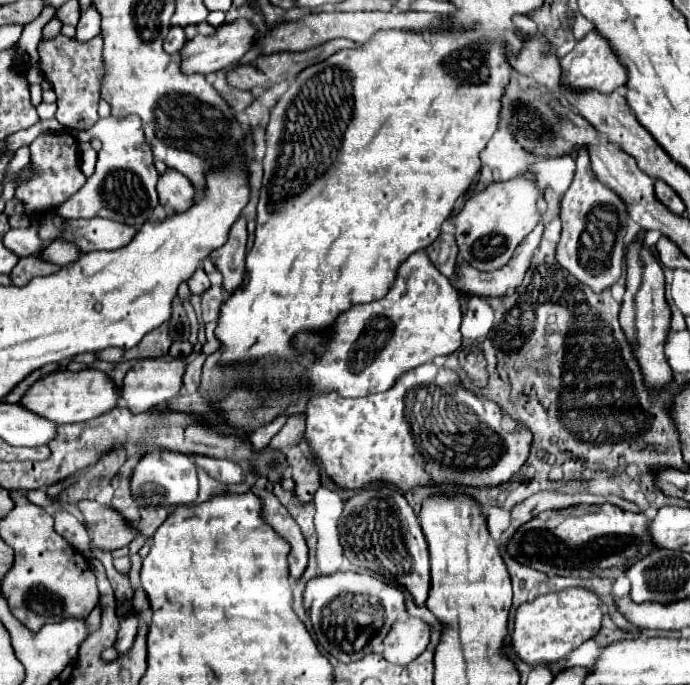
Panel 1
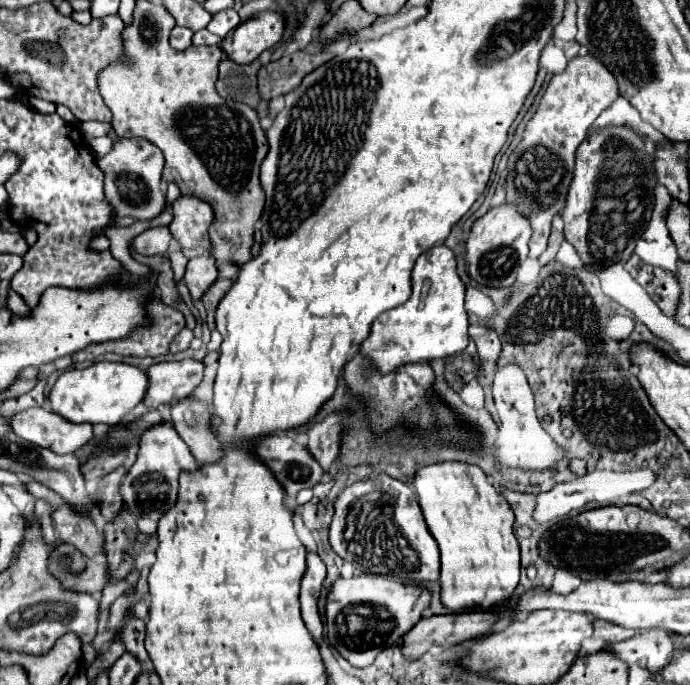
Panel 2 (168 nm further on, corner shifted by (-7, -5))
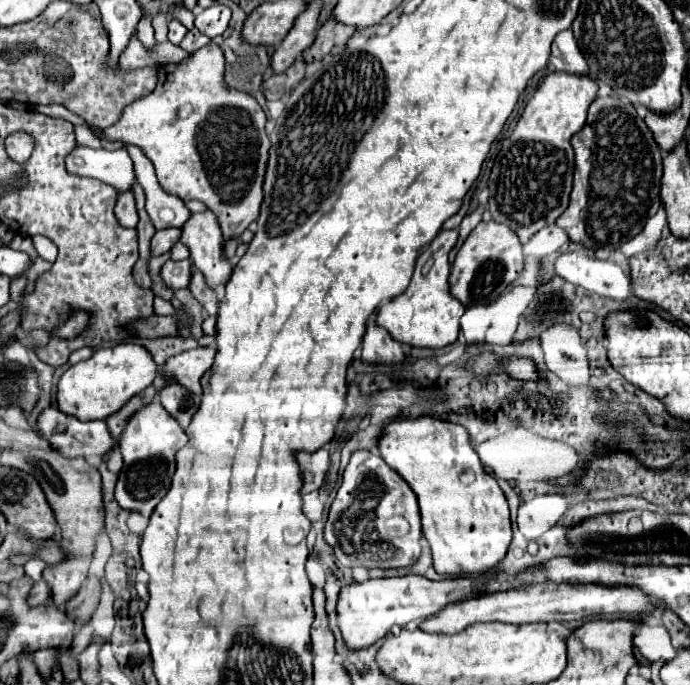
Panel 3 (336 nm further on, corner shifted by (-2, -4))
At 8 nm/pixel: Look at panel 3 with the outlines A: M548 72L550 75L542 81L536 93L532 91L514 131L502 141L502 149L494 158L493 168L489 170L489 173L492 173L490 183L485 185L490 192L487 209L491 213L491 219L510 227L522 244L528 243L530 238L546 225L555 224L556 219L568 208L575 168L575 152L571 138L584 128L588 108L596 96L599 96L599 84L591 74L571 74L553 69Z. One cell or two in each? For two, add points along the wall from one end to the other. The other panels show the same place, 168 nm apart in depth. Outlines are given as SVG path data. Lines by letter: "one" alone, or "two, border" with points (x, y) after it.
A: one

